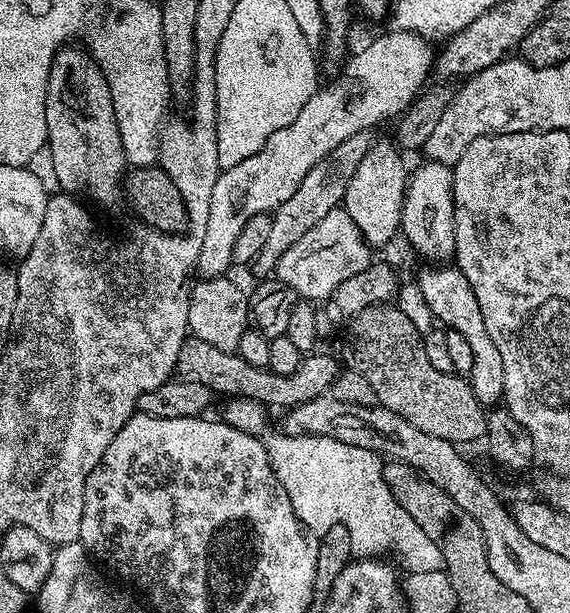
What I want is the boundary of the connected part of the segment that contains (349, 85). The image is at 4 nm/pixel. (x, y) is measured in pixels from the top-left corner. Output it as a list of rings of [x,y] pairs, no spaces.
[[[397,30],[390,31],[391,33],[388,36],[378,36],[375,38],[374,41],[371,42],[370,45],[367,46],[367,48],[362,48],[359,50],[358,53],[351,55],[349,59],[347,59],[346,63],[342,65],[340,71],[333,77],[334,80],[331,82],[331,84],[323,83],[321,87],[319,87],[313,94],[312,98],[308,98],[308,102],[304,102],[304,106],[300,110],[300,114],[296,114],[296,118],[292,122],[288,122],[288,126],[284,126],[284,130],[276,130],[276,134],[272,134],[269,136],[269,138],[262,144],[262,148],[256,153],[252,154],[248,158],[244,158],[244,162],[236,162],[236,166],[232,166],[231,168],[223,168],[218,173],[218,177],[216,178],[216,186],[212,186],[212,207],[208,209],[208,230],[204,230],[204,246],[200,246],[200,258],[198,259],[198,266],[196,269],[197,275],[199,277],[205,278],[208,276],[225,276],[227,273],[229,273],[231,270],[229,268],[232,268],[232,265],[234,264],[234,247],[236,246],[236,238],[240,238],[240,230],[244,230],[244,226],[253,218],[253,216],[265,216],[267,214],[273,213],[275,208],[279,208],[284,202],[288,202],[288,198],[292,198],[292,194],[296,194],[296,186],[300,186],[300,182],[304,182],[304,174],[308,174],[308,170],[312,170],[312,166],[316,166],[316,162],[320,162],[323,158],[325,158],[328,154],[332,154],[332,150],[336,150],[336,146],[340,146],[340,142],[344,142],[344,138],[352,138],[352,134],[360,134],[361,132],[365,132],[367,130],[374,130],[374,127],[377,126],[377,124],[382,124],[385,122],[385,120],[393,121],[395,118],[402,115],[403,112],[405,112],[407,106],[414,101],[414,99],[417,98],[419,92],[423,91],[427,87],[428,81],[426,79],[429,78],[430,72],[432,76],[432,69],[435,67],[436,64],[436,52],[433,48],[431,41],[426,40],[422,36],[416,35],[415,32],[399,32]]]

